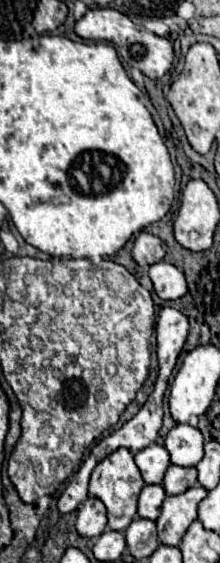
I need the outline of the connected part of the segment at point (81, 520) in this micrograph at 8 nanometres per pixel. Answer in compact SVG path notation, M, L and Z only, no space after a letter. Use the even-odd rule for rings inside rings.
M87 498L77 510L75 528L83 538L101 536L101 532L107 530L107 512L103 502L97 498Z

